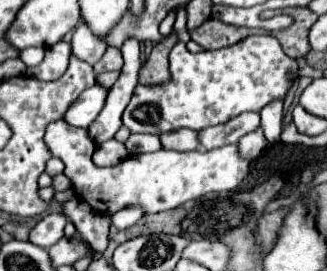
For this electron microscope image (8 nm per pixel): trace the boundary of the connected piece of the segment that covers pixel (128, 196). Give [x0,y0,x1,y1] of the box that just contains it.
[44,120,252,214]

